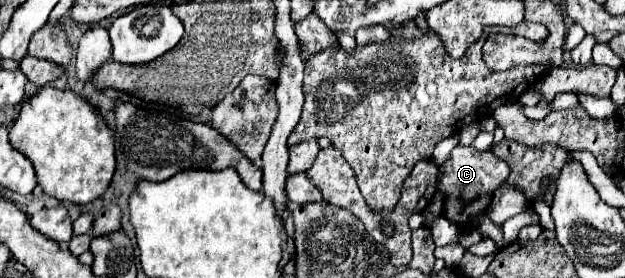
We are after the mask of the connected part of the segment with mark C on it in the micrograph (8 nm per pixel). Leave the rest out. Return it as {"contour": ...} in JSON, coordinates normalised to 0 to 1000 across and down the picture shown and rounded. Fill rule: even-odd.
{"contour":[[[731,522],[722,550],[722,565],[702,601],[702,651],[699,673],[712,687],[709,723],[709,773],[731,802],[741,831],[750,824],[754,788],[766,766],[776,766],[776,752],[786,737],[786,694],[811,644],[814,601],[808,579],[795,572],[786,543],[760,543],[757,529]]]}

